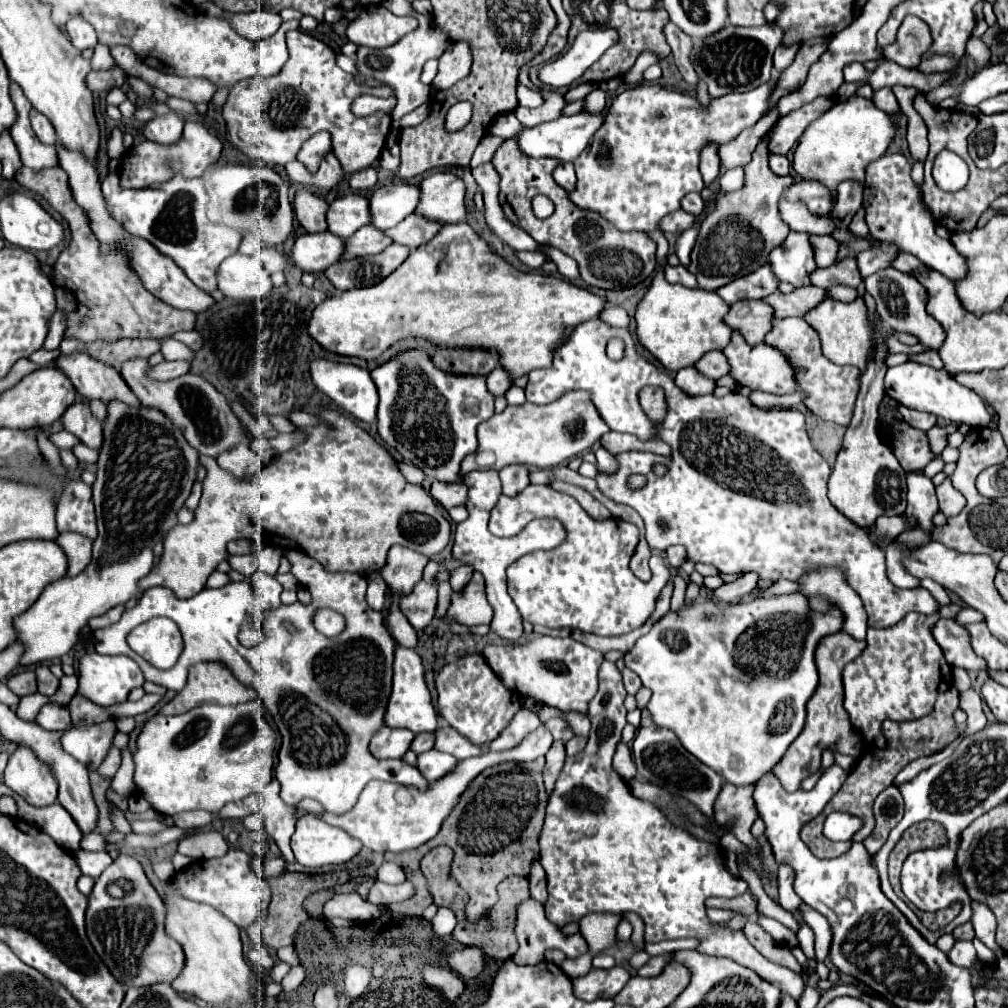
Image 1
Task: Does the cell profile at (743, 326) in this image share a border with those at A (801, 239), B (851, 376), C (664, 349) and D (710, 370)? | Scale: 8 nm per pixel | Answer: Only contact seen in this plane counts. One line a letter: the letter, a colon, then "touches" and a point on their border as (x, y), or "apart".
A: apart
B: touches (770, 330)
C: touches (724, 322)
D: apart

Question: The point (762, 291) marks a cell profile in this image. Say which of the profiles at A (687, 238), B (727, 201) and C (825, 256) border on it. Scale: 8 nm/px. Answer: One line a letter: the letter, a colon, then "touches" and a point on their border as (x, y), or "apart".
A: apart
B: touches (741, 276)
C: apart

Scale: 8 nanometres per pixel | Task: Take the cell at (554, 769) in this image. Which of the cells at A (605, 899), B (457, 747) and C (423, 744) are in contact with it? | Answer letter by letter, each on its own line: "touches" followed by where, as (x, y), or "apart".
A: touches (558, 776)
B: apart
C: apart

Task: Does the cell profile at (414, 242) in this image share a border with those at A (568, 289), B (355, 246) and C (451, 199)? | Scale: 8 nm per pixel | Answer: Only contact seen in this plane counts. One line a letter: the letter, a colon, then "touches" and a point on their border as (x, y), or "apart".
A: touches (430, 240)
B: touches (388, 236)
C: touches (429, 218)

